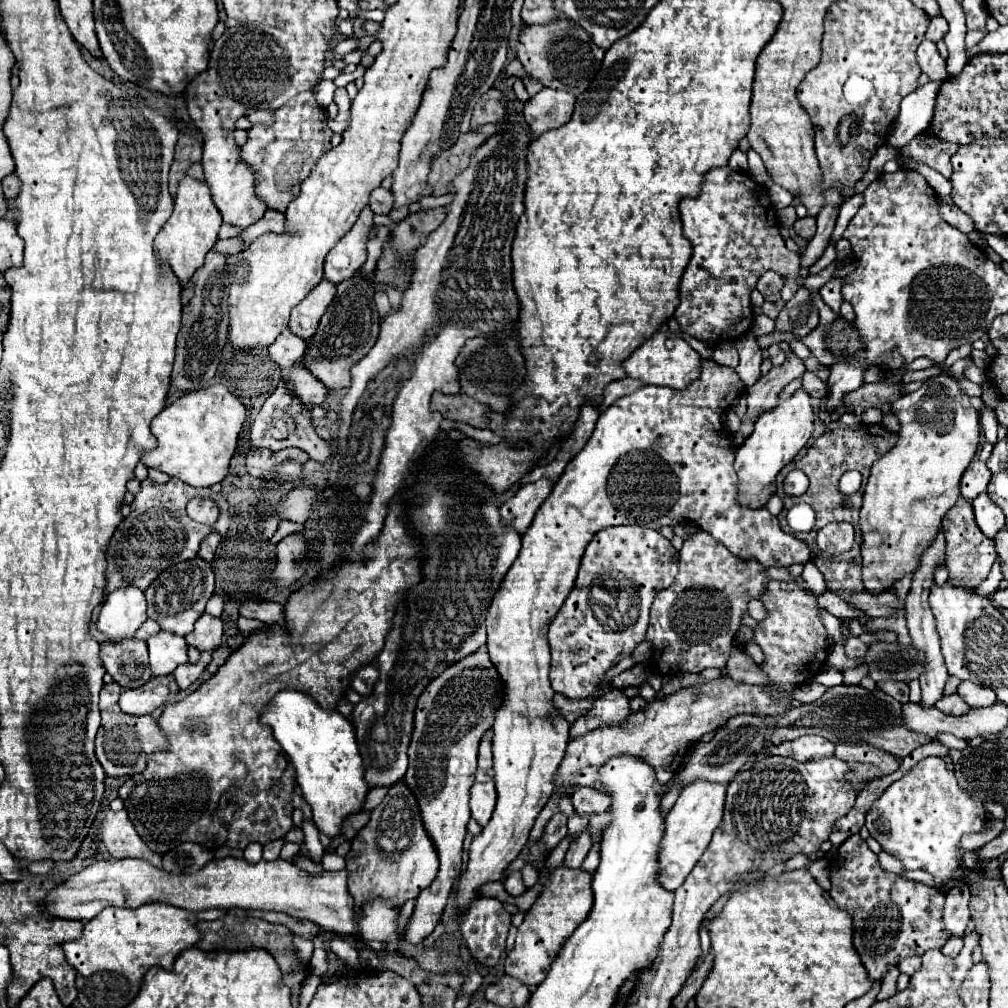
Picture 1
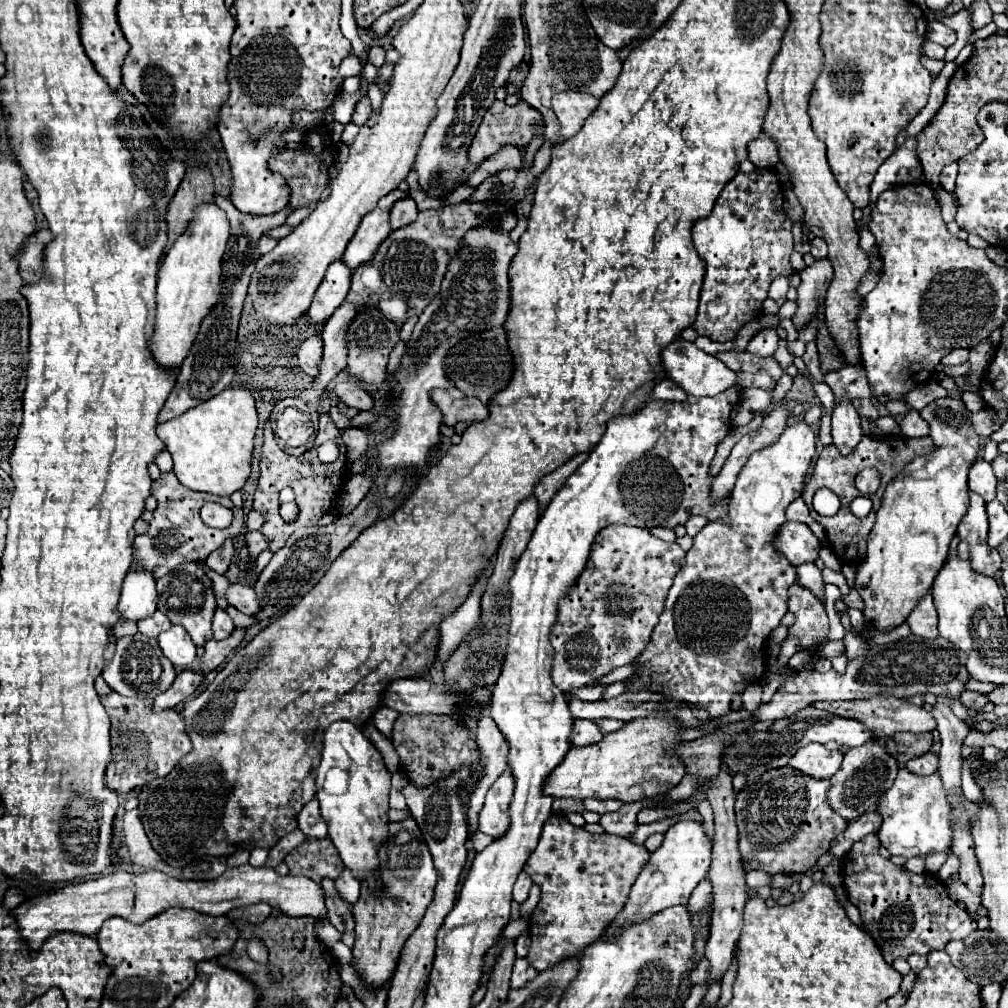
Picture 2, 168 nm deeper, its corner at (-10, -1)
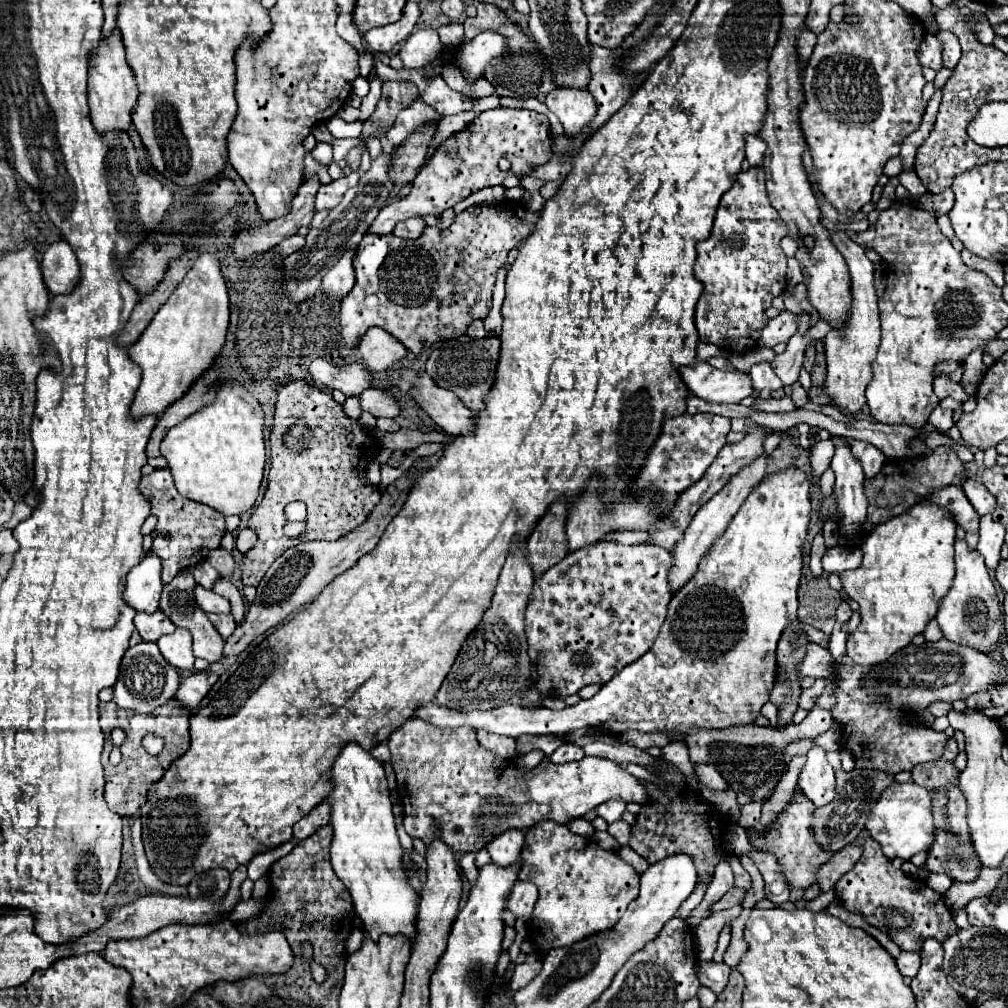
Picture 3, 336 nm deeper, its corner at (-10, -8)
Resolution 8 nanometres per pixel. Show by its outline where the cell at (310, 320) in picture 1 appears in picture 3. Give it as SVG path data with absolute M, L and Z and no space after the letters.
M349 249L343 253L343 257L327 271L323 277L323 291L331 299L343 299L355 285L355 271L351 267L351 261L355 257L355 249Z

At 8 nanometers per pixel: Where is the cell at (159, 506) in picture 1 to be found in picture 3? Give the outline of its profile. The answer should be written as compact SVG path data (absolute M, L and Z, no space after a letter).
M155 469L151 475L141 479L139 489L151 503L151 515L157 517L155 531L167 533L167 535L157 535L167 541L153 541L153 549L151 549L153 553L157 553L161 557L163 565L175 565L175 567L163 567L163 571L165 571L163 583L167 585L175 577L173 573L175 573L177 565L181 569L187 569L189 565L195 565L195 563L207 559L209 551L219 547L221 537L225 533L225 517L219 511L215 511L203 503L181 497L173 485L173 477L171 477L169 469Z

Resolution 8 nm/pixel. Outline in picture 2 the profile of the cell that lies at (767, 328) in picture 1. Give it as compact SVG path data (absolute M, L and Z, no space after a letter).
M780 339L778 342L778 349L773 355L777 362L780 364L781 368L785 372L787 366L793 363L793 357L787 351L787 341L785 339Z

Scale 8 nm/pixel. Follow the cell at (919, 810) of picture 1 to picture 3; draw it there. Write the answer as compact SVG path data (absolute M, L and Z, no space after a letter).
M893 783L889 785L877 803L871 807L871 813L865 823L865 831L881 845L883 853L889 859L901 857L909 859L919 851L927 851L931 847L931 841L935 837L933 827L933 815L931 815L931 797L927 797L927 791L909 783Z

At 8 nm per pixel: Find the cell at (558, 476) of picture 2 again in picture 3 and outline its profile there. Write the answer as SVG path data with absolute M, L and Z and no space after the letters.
M563 501L551 505L549 513L537 523L535 531L527 541L527 563L533 575L543 575L547 569L557 565L569 553L565 537L567 507Z

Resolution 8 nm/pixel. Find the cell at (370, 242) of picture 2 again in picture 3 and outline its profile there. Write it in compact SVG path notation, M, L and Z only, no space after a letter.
M505 107L483 111L465 131L447 137L435 149L429 163L425 163L415 177L411 193L381 209L369 227L369 233L391 233L393 227L407 217L439 215L483 187L501 185L509 175L531 173L535 167L545 165L551 159L551 153L549 119L545 115L529 109Z

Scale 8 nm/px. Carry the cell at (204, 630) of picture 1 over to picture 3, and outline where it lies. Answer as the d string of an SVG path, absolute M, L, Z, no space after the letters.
M227 613L227 615L209 615L209 621L215 625L219 635L223 635L225 639L235 631L235 621L233 621L231 613Z

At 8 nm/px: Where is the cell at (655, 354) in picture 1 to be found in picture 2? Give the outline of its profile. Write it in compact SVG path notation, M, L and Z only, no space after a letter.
M677 338L669 346L663 348L661 364L663 364L663 370L667 372L667 376L679 388L683 388L685 394L689 394L689 396L715 396L715 394L723 392L727 386L731 386L731 382L735 382L733 370L729 370L721 360L699 350L693 342L687 342L683 338Z

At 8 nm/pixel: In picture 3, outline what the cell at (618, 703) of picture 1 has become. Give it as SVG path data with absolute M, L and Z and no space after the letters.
M563 743L563 745L559 745L557 747L557 751L549 757L553 763L569 763L569 761L581 761L581 757L583 757L585 753L583 751L579 751L575 745L567 745L567 743Z

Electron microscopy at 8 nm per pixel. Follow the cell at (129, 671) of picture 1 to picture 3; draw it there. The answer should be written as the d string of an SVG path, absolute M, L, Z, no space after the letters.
M139 643L135 647L129 647L123 661L119 679L113 687L115 697L113 701L123 709L133 709L139 713L151 713L153 709L165 705L171 697L175 697L179 687L179 673L173 665L165 661L165 657L159 653L159 647L155 643Z

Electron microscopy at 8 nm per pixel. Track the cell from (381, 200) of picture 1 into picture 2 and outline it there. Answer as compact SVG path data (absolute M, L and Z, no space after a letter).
M411 196L397 200L397 202L393 204L391 212L389 212L389 216L391 216L391 226L397 230L397 228L403 228L403 226L411 224L411 222L417 218L417 212L419 212L419 210L417 210L417 206L415 206L415 202L413 202Z

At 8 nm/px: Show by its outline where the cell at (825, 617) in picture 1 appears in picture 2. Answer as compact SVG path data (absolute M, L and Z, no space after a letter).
M813 562L797 568L797 584L809 588L823 602L823 578L821 578L821 570Z

